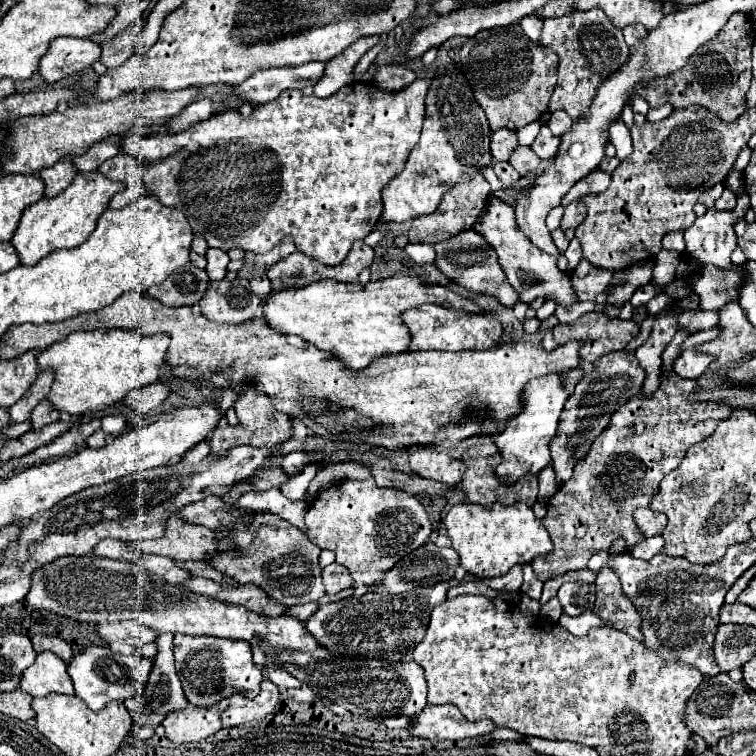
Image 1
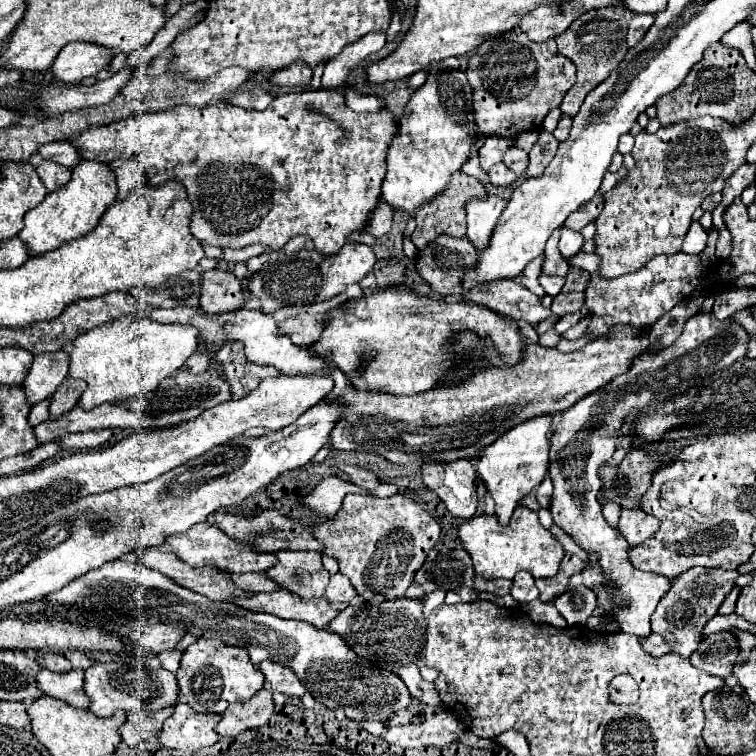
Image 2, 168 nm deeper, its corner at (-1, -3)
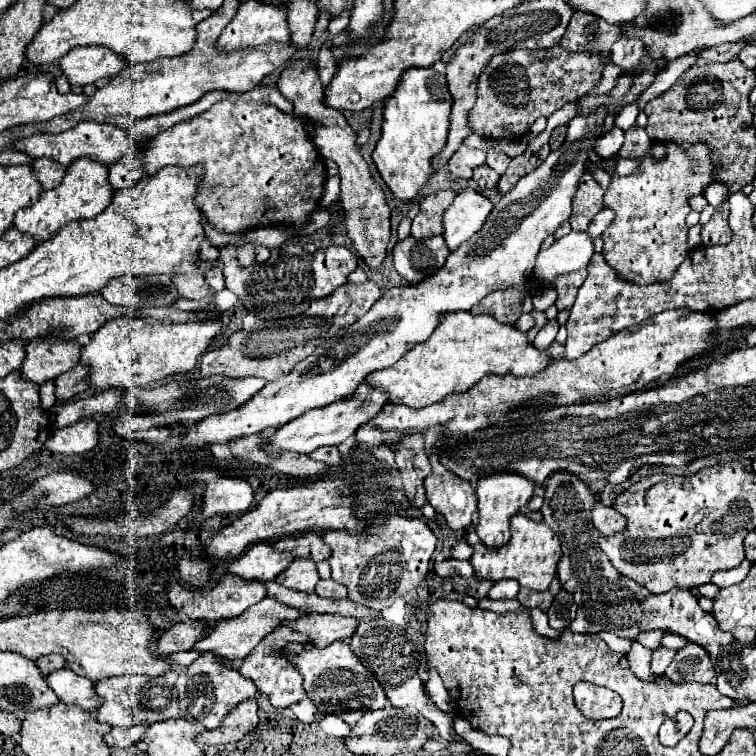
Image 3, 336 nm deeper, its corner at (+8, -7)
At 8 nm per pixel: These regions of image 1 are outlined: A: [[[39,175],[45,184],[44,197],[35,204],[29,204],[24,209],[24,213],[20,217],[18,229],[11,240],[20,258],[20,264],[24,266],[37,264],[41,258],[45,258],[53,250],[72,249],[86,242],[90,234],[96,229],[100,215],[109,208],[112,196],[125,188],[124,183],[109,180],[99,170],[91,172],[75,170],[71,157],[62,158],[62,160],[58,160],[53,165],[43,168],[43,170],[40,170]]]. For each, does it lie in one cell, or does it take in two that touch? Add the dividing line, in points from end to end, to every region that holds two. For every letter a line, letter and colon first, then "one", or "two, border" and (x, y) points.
A: two, border (77, 171), (72, 181), (62, 191), (56, 195), (44, 197)

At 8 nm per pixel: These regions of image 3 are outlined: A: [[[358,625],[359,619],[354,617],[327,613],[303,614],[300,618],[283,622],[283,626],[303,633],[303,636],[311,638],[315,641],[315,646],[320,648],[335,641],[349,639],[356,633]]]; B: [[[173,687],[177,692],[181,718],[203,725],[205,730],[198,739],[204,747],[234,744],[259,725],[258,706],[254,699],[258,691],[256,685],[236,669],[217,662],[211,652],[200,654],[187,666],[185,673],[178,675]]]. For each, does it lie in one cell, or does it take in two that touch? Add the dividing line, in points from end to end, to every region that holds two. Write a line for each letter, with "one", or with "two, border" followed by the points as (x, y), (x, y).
A: one
B: two, border (253, 698), (243, 700), (217, 726), (205, 730)

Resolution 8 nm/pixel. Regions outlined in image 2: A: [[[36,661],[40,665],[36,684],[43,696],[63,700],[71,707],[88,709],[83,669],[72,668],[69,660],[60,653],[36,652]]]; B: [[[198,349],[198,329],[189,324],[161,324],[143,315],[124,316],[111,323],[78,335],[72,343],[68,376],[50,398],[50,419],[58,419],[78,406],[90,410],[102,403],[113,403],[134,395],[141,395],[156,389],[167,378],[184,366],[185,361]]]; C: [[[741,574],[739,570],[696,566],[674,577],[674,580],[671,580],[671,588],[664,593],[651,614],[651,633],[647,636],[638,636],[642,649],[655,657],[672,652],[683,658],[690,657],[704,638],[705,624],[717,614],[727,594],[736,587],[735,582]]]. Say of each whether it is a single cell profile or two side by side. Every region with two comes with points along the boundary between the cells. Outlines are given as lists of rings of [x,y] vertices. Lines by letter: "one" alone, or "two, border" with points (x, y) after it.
A: two, border (40, 668), (44, 667), (56, 671), (67, 671), (72, 668)
B: two, border (67, 376), (78, 378), (85, 383), (85, 387), (76, 402), (77, 405)
C: two, border (651, 632), (656, 632), (672, 651)

